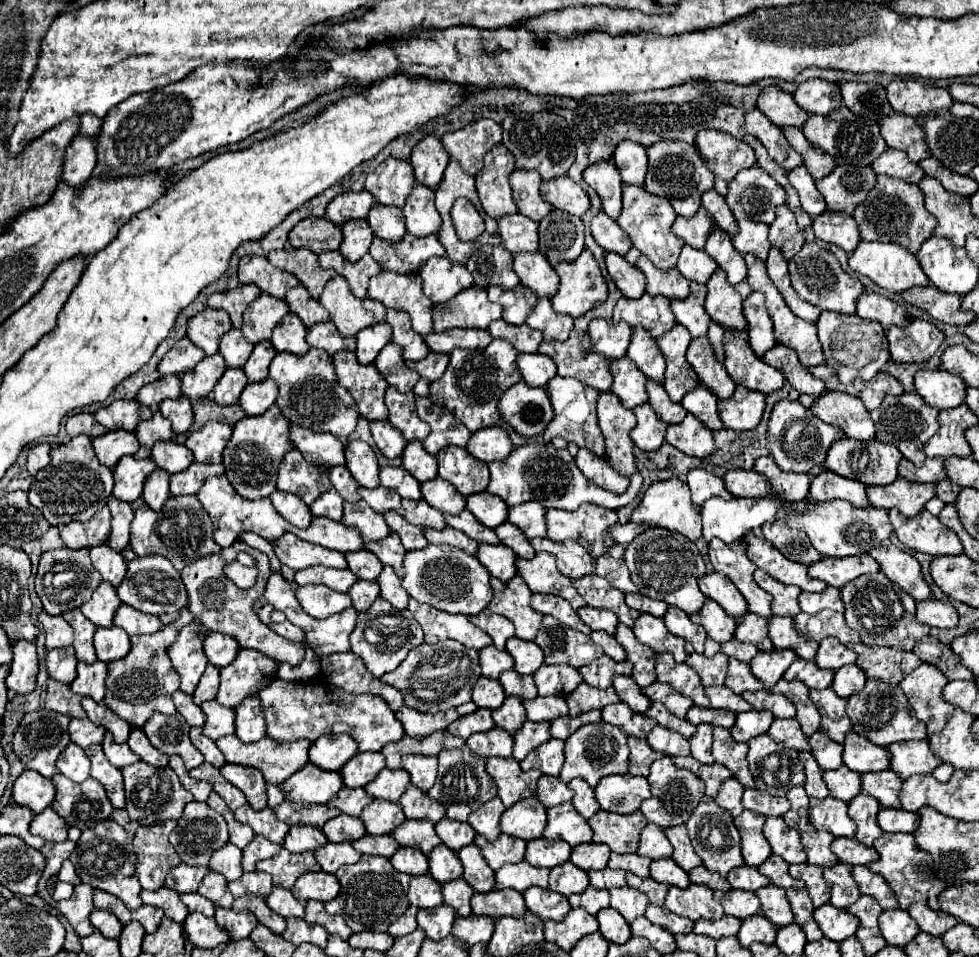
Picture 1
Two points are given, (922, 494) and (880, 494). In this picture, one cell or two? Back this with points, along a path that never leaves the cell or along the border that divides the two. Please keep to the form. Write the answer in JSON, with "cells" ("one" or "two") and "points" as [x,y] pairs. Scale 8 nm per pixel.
{"cells":"one","points":[[902,492]]}

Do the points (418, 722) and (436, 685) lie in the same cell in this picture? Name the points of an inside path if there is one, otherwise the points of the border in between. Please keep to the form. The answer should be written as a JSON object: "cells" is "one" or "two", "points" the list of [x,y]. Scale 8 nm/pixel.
{"cells":"two","points":[[405,706],[426,713],[441,713],[448,711],[452,707],[468,703],[471,700]]}

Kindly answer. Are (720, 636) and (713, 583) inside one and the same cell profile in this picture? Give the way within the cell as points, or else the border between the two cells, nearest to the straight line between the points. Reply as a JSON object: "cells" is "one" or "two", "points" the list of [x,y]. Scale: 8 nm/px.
{"cells":"two","points":[[707,598],[713,599],[713,602],[718,603],[737,622]]}

